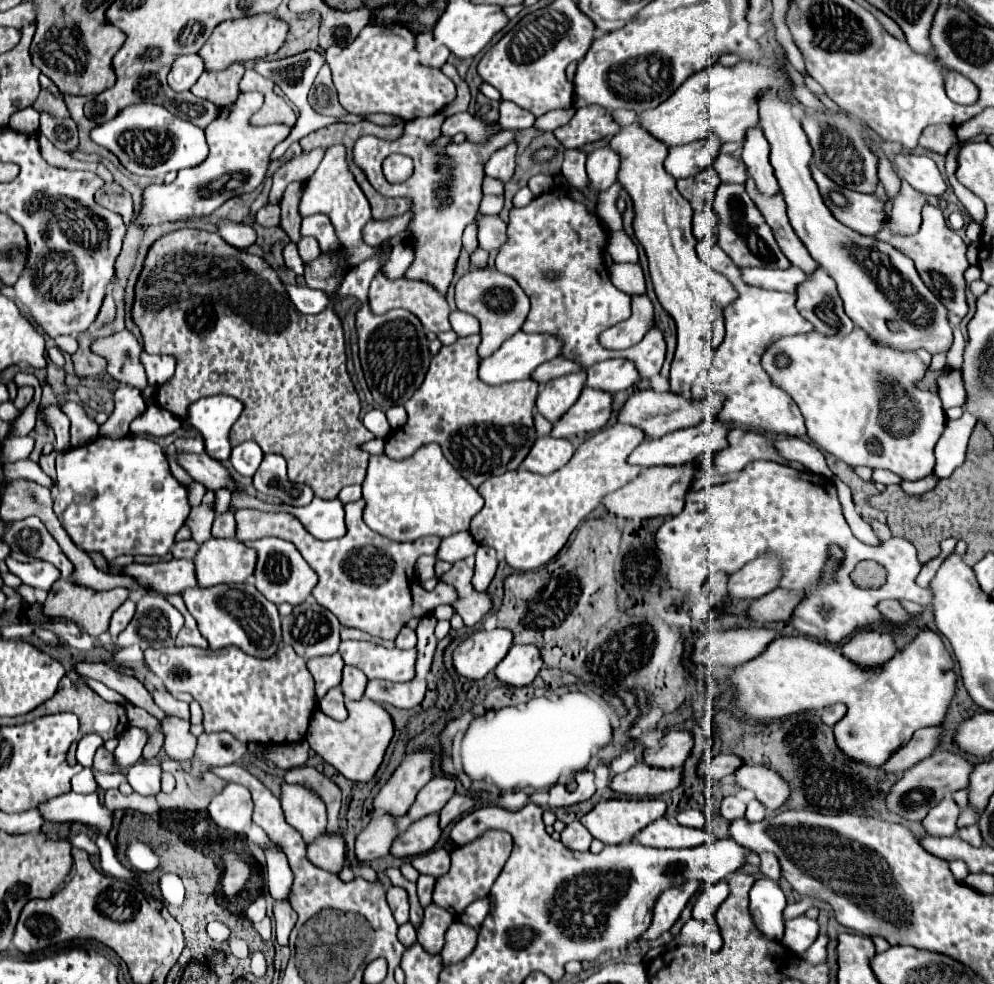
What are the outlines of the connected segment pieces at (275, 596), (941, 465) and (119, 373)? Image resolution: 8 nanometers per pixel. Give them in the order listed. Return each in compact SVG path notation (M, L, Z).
M270 536L270 538L260 538L260 540L248 540L246 544L258 552L254 584L270 602L276 602L276 604L288 602L292 606L298 606L312 594L312 590L318 582L318 576L308 566L308 562L302 558L302 554L298 554L298 550L292 542Z
M968 410L962 414L962 418L958 422L946 424L946 430L936 446L934 474L938 478L950 476L952 470L956 470L964 462L966 444L968 444L968 438L970 438L974 424L976 424L976 416L970 414Z
M120 330L104 338L96 338L90 344L90 350L106 358L108 374L120 384L130 384L140 391L149 385L145 370L138 362L142 346L130 330Z

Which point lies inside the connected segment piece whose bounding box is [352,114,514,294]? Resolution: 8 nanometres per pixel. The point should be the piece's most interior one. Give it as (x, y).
(446, 187)

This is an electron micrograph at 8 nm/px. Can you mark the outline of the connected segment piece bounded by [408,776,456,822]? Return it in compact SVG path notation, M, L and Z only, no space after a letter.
M436 776L432 778L416 796L416 802L408 810L408 818L414 822L426 814L440 812L446 802L454 796L456 790L456 778L450 776Z

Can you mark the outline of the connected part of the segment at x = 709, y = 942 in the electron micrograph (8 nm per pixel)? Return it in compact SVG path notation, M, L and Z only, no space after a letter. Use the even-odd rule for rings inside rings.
M691 918L667 947L682 945L706 948L710 954L718 952L722 948L722 936L720 936L720 928L718 928L716 920L708 922L708 920L697 921Z

